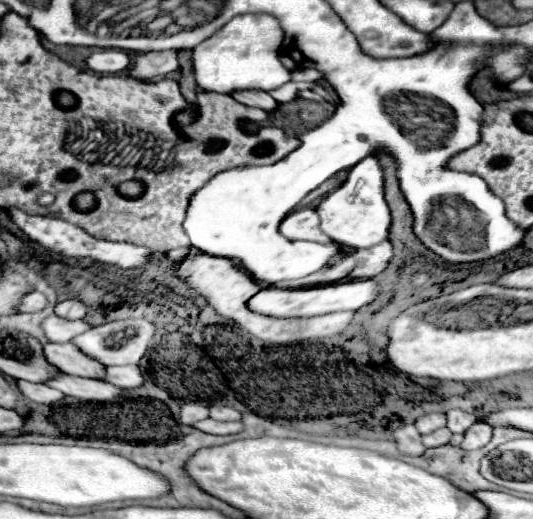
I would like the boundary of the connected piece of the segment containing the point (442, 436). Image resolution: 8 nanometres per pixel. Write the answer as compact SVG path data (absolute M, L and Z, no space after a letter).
M440 428L436 432L430 432L430 434L422 436L422 444L426 448L430 448L430 446L442 446L442 444L448 444L450 438L452 438L452 432L448 428Z

